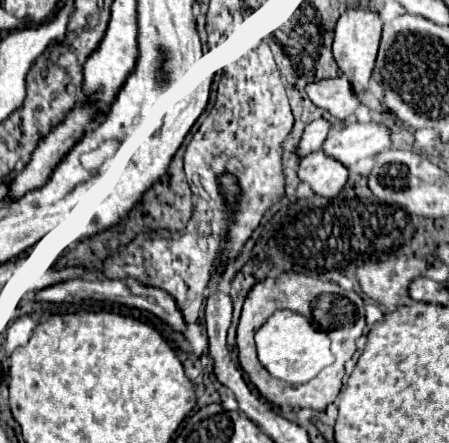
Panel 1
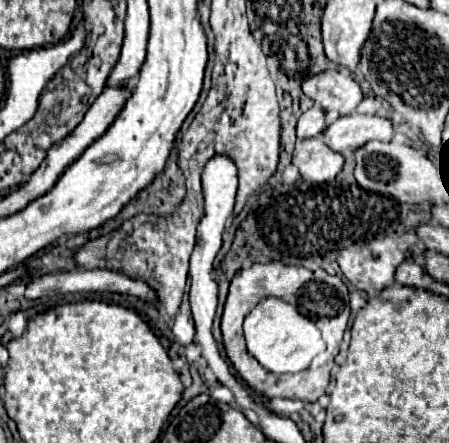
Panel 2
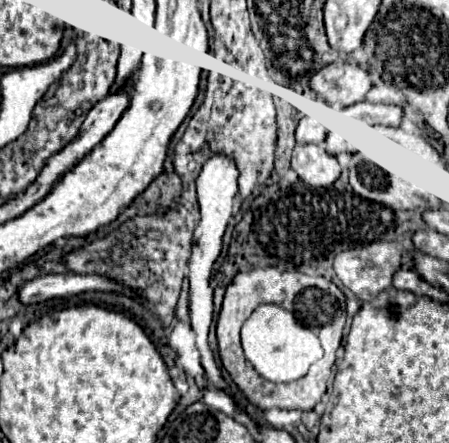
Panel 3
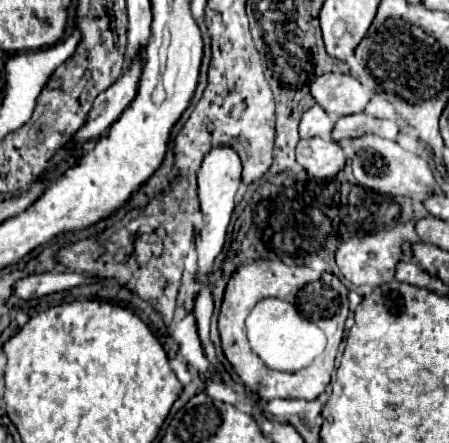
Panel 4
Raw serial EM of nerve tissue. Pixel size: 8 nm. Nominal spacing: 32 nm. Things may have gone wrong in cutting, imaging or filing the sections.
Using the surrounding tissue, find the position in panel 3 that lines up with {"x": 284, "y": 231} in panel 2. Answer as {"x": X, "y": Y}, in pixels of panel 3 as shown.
{"x": 282, "y": 236}

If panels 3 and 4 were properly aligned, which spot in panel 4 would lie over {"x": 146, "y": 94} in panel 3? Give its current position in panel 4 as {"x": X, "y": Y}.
{"x": 150, "y": 84}

